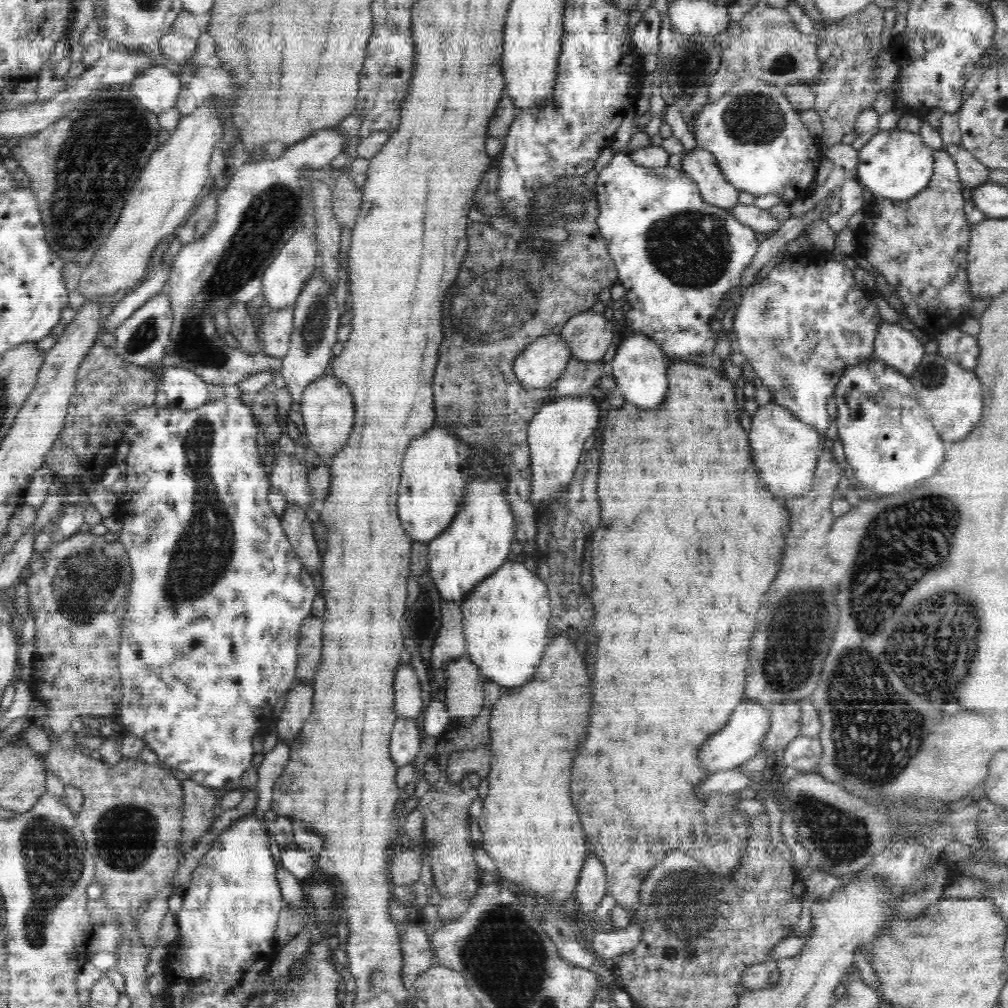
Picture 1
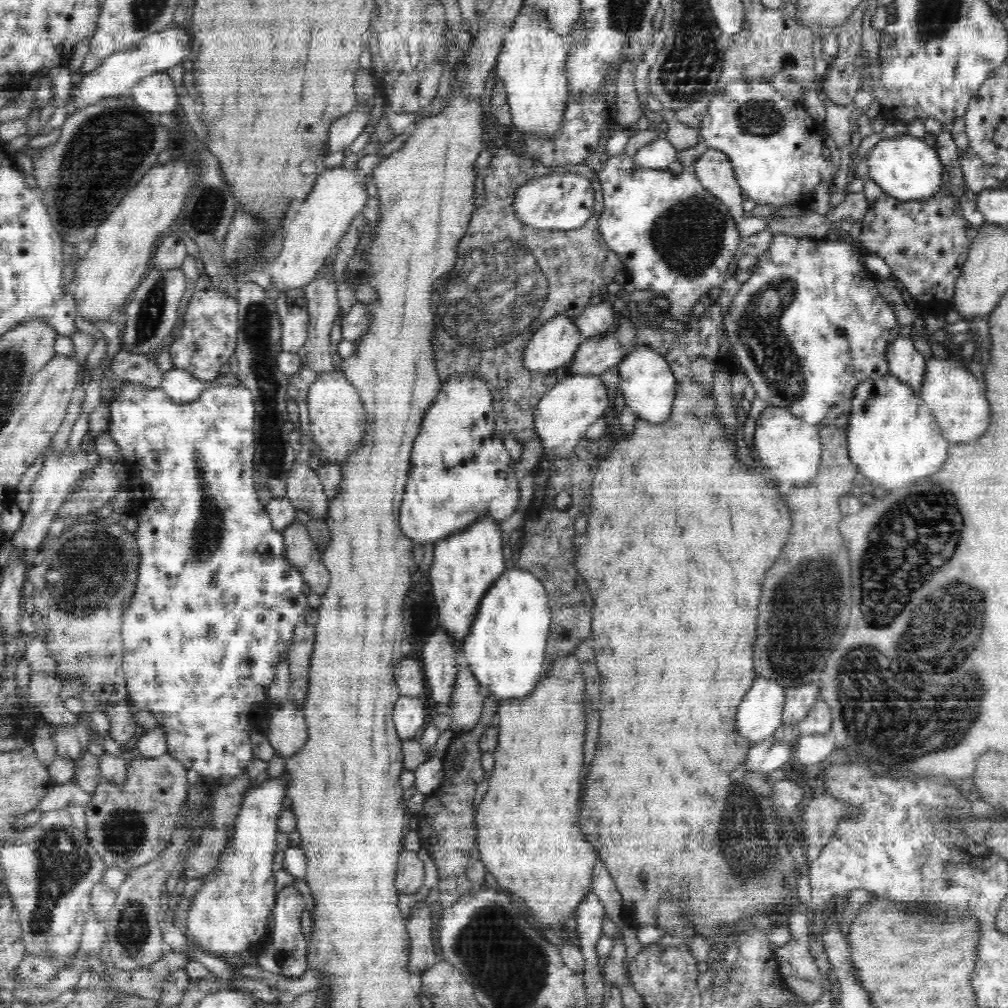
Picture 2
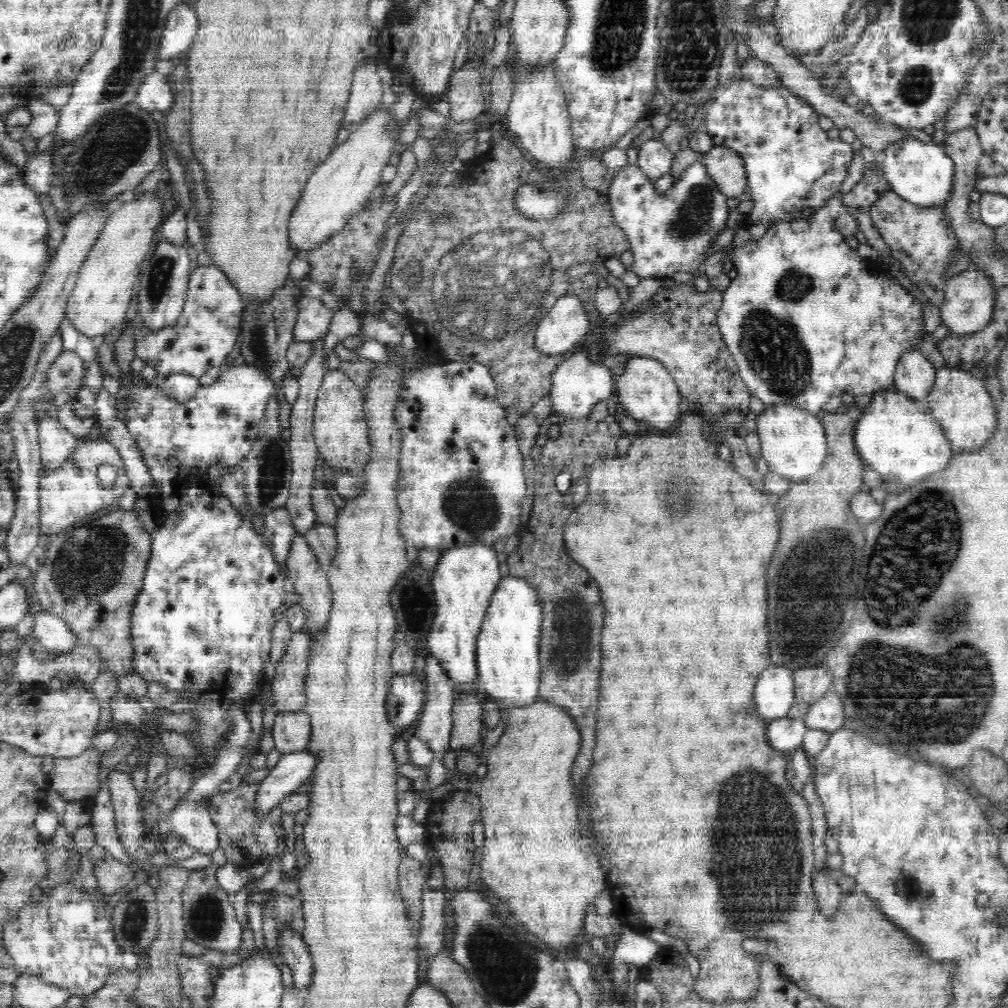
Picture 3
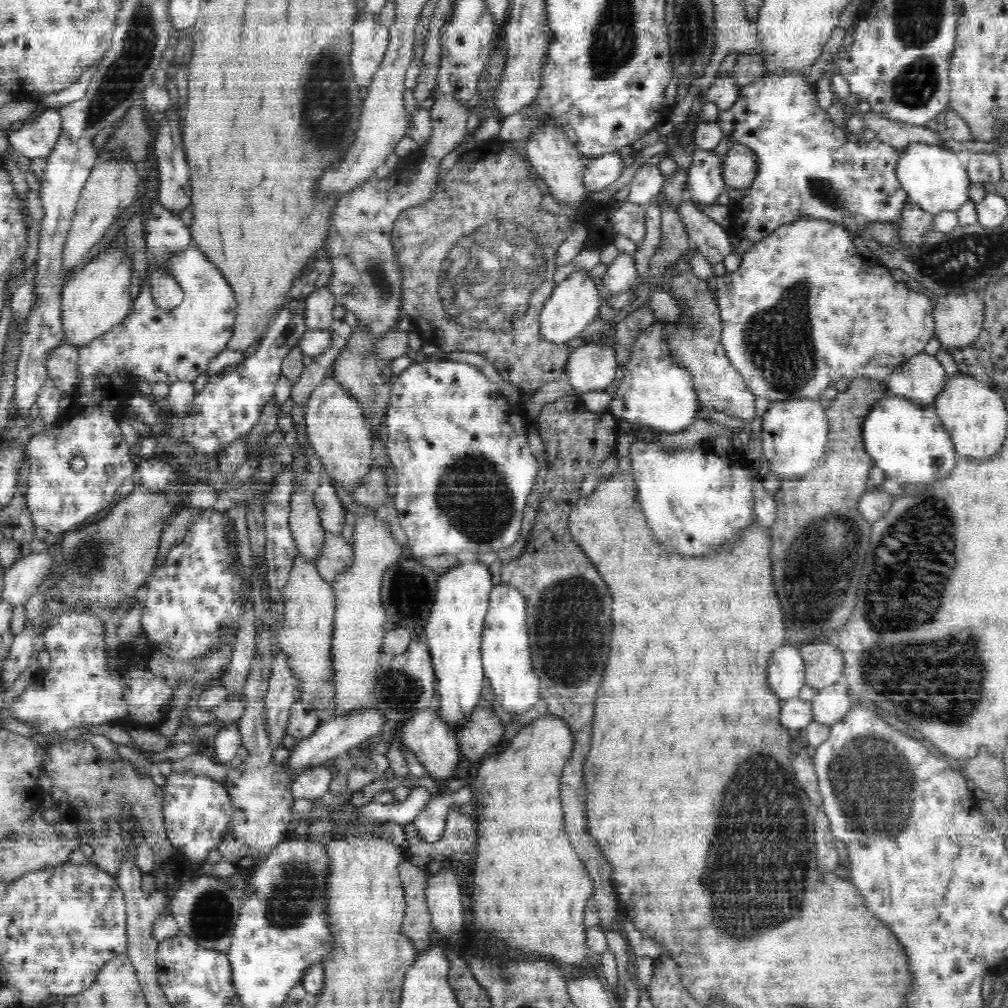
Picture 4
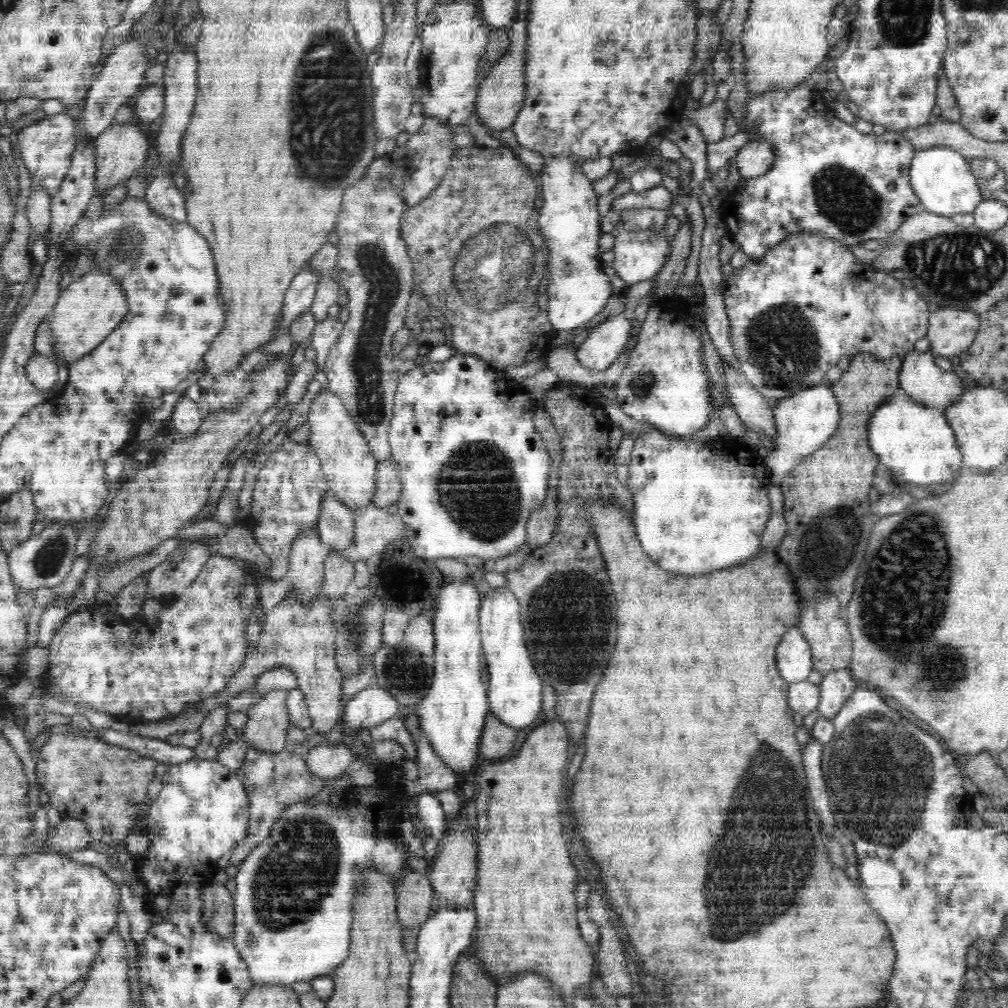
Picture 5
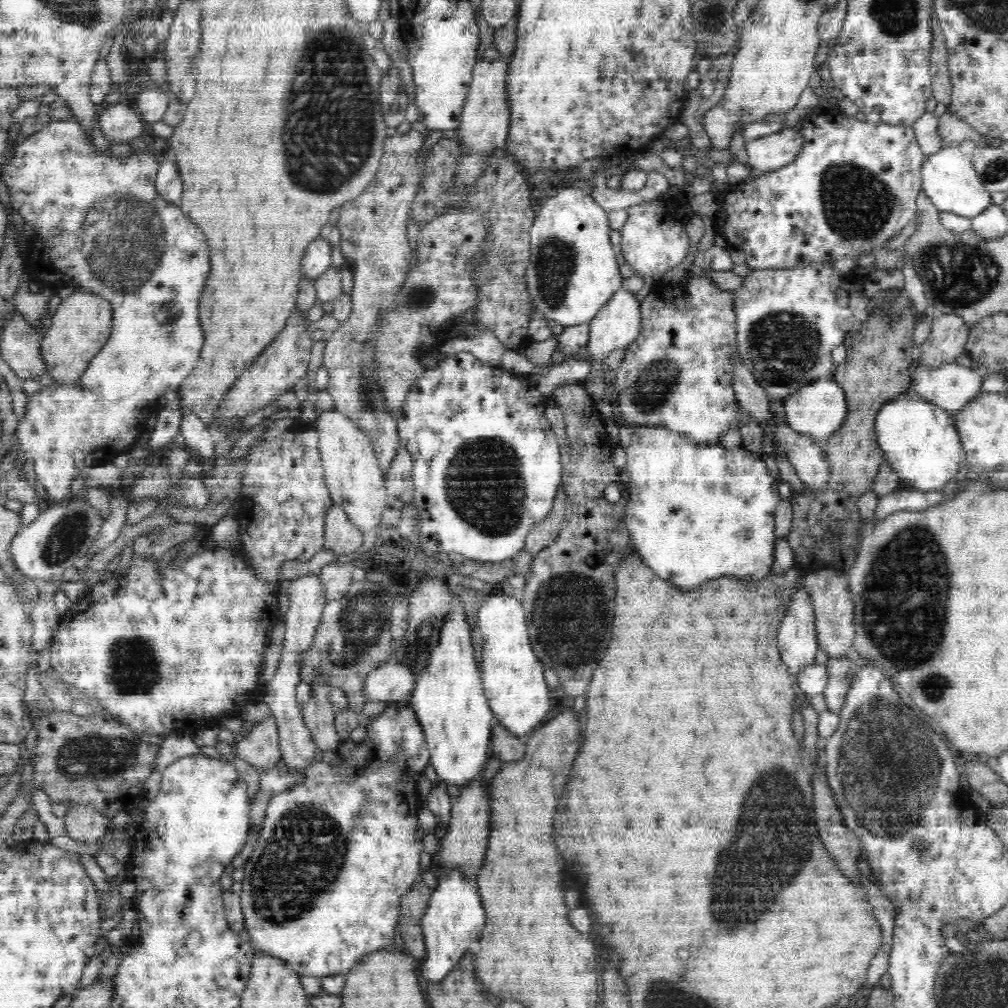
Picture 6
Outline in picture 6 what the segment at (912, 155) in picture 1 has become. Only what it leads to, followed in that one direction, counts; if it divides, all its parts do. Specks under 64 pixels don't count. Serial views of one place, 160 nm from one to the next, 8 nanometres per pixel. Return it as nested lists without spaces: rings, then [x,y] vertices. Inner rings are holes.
[[[956,146],[942,148],[937,153],[926,156],[921,168],[921,177],[921,190],[940,212],[953,212],[972,218],[983,213],[992,204],[990,192],[983,186],[971,159],[962,154]]]

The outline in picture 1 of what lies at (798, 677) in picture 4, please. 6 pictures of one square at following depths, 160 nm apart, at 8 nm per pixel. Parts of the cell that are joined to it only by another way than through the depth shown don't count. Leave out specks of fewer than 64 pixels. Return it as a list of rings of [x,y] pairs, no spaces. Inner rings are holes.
[[[746,697],[734,708],[726,726],[714,734],[710,738],[710,742],[706,742],[700,748],[700,752],[698,752],[700,758],[696,758],[696,762],[700,763],[702,767],[706,767],[708,773],[716,774],[724,770],[730,770],[730,768],[739,766],[746,760],[753,758],[760,748],[766,731],[770,728],[769,708],[770,706],[762,706],[752,697]]]

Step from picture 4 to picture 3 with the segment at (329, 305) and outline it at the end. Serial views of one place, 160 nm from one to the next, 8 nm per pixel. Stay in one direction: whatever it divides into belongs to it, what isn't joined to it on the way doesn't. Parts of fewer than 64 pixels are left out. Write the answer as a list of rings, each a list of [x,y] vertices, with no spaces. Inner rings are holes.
[[[302,296],[297,300],[296,322],[293,328],[293,340],[296,342],[311,342],[316,337],[323,337],[329,329],[333,310],[324,307],[322,298]]]

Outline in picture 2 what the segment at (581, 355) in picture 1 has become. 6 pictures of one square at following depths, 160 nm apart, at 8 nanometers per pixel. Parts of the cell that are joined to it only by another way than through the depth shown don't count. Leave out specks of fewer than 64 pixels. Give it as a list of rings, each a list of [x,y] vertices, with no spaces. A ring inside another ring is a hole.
[[[606,298],[588,304],[576,319],[579,330],[582,331],[582,342],[611,331],[618,316]]]

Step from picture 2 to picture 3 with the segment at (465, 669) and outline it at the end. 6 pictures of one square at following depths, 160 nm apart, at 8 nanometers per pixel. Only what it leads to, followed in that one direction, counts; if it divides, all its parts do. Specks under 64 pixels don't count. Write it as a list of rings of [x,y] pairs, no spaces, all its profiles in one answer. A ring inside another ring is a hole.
[[[471,694],[455,698],[452,708],[453,727],[451,750],[480,750],[480,740],[485,737],[485,723],[482,720],[483,694]]]

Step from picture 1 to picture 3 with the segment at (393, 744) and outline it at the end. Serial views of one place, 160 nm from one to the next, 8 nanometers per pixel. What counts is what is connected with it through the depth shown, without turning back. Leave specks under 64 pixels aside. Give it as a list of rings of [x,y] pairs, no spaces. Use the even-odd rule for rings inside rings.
[[[395,673],[385,694],[385,712],[396,728],[415,725],[425,704],[424,684],[418,674]]]

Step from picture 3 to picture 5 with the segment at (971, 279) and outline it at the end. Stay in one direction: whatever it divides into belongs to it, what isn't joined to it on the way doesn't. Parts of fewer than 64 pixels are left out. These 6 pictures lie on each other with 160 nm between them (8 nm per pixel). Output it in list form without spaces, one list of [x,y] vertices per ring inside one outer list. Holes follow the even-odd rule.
[[[939,307],[929,313],[927,338],[933,357],[951,359],[966,351],[976,340],[980,315],[958,307]]]

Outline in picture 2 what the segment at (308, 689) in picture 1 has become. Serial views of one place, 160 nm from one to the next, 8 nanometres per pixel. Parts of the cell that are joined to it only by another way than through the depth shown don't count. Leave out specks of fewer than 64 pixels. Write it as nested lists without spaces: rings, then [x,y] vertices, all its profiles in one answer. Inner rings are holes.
[[[290,700],[281,703],[270,714],[265,735],[277,756],[294,756],[304,746],[309,735],[303,709]]]

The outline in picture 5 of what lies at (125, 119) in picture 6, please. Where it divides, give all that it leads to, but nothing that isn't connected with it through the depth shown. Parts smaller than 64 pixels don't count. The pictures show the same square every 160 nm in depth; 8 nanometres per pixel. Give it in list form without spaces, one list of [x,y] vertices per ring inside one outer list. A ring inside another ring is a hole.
[[[108,126],[94,140],[96,144],[95,190],[110,192],[116,184],[130,180],[144,168],[147,152],[152,138],[146,138],[138,126]]]

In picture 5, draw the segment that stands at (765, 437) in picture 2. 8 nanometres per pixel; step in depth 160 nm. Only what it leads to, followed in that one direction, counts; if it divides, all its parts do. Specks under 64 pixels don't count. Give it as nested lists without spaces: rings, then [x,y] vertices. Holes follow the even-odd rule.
[[[824,382],[788,398],[779,399],[773,412],[777,431],[773,438],[774,449],[765,457],[765,465],[772,485],[780,486],[804,458],[820,450],[824,442],[828,442],[838,429],[841,415],[835,392],[830,384]]]

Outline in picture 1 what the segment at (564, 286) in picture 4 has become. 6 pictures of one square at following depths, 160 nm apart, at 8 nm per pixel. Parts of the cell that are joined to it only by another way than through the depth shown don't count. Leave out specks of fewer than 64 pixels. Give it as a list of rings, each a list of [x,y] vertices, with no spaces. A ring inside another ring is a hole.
[[[560,332],[541,335],[534,339],[515,360],[515,374],[524,387],[553,387],[559,380],[572,350]]]

